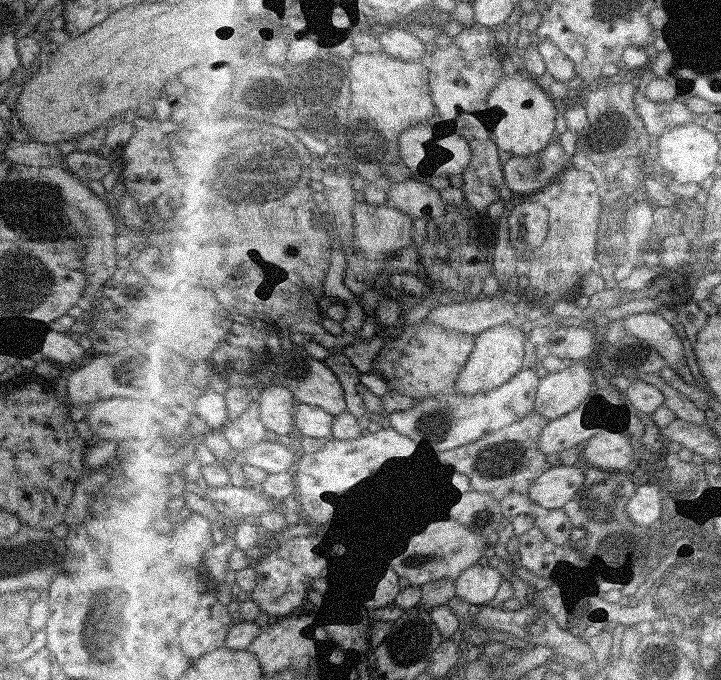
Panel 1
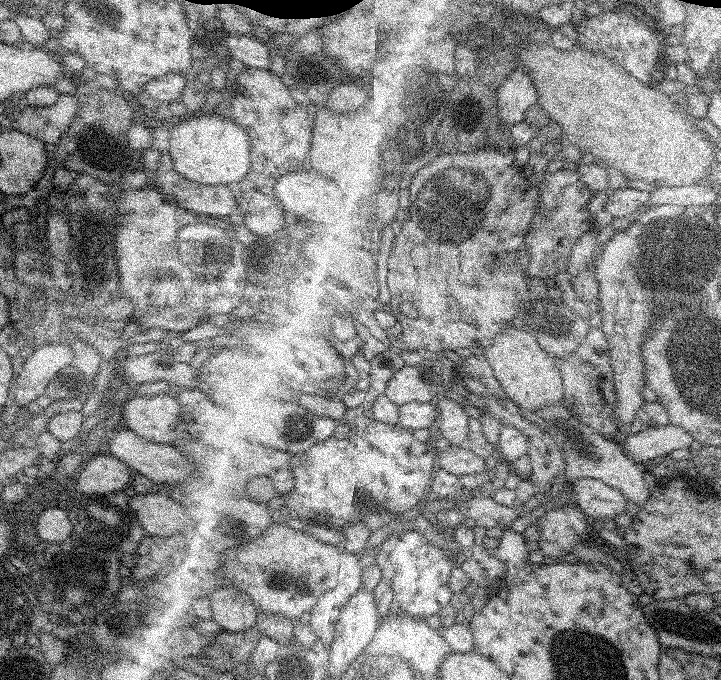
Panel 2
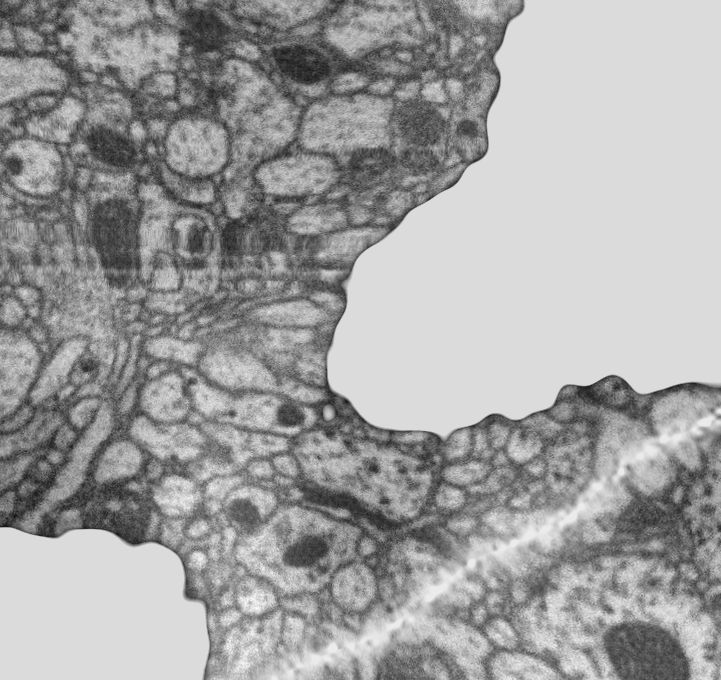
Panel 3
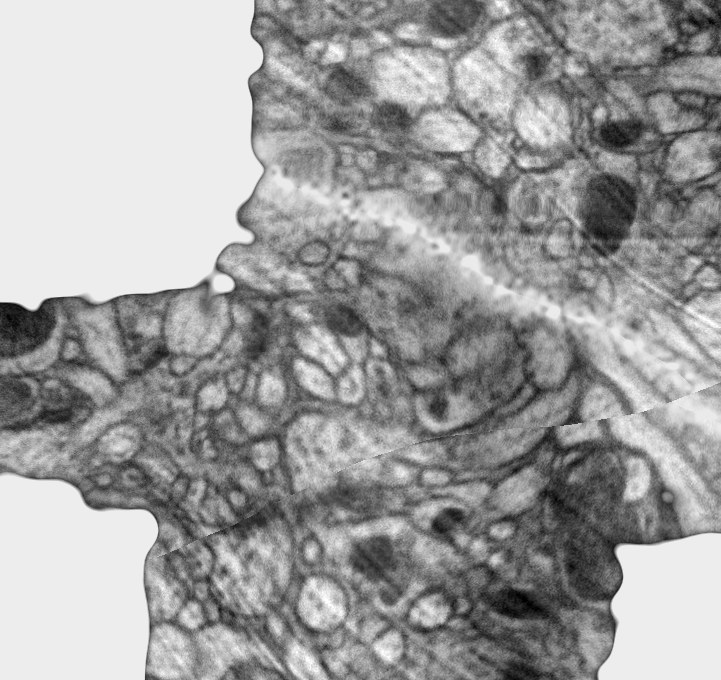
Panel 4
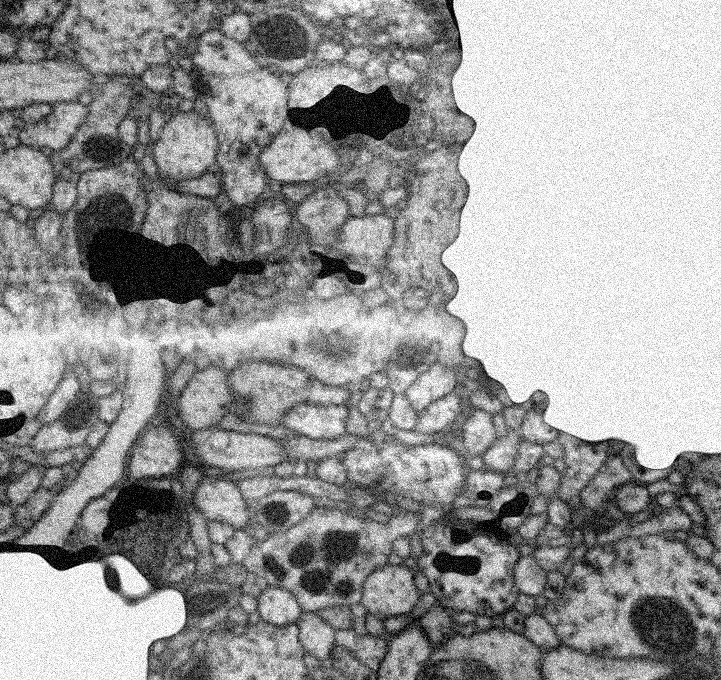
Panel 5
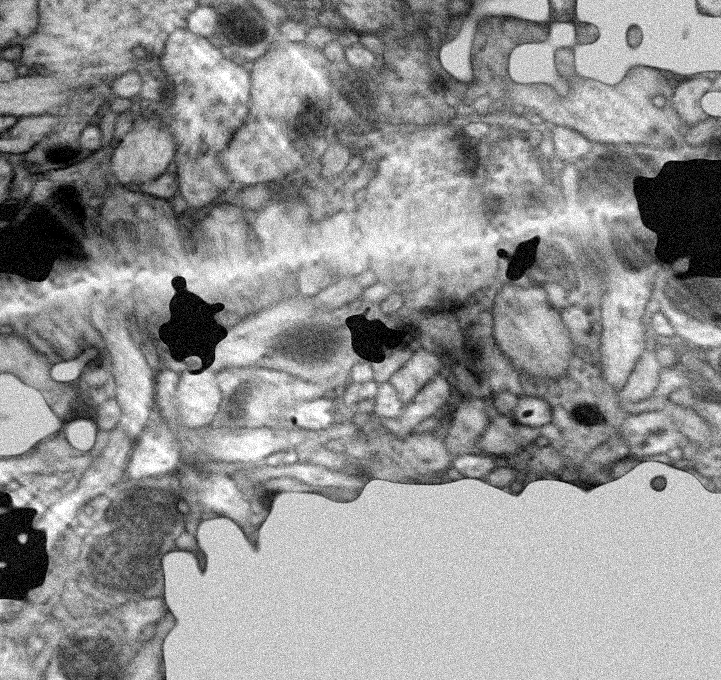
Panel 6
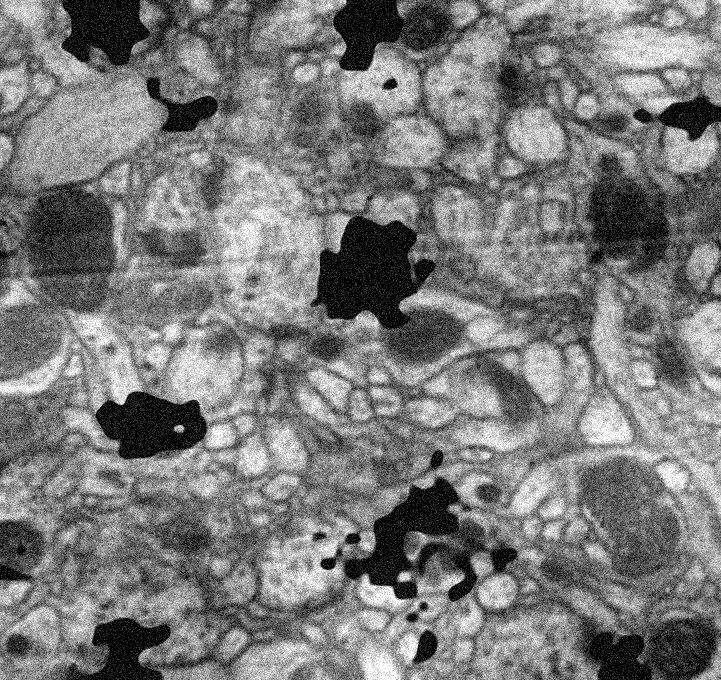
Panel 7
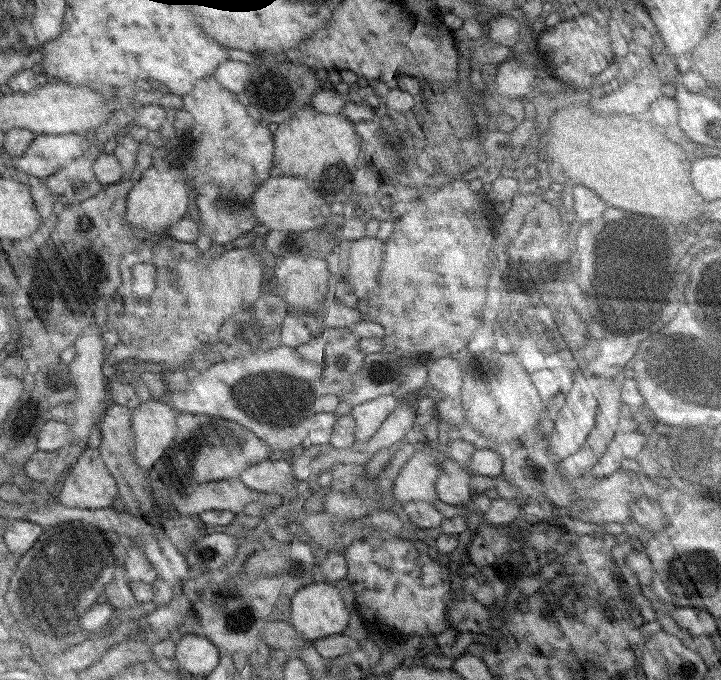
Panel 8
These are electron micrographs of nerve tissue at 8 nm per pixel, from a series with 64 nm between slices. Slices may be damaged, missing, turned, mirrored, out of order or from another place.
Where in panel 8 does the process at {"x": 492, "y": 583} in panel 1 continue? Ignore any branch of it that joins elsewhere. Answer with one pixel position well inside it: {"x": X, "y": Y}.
{"x": 197, "y": 657}

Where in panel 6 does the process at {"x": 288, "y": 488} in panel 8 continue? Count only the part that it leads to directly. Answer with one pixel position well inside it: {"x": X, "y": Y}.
{"x": 314, "y": 416}

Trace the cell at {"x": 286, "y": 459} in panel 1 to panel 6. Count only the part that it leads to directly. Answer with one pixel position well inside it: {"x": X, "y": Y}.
{"x": 497, "y": 439}

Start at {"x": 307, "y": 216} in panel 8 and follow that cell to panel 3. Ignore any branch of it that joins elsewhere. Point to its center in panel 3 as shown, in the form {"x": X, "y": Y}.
{"x": 294, "y": 175}

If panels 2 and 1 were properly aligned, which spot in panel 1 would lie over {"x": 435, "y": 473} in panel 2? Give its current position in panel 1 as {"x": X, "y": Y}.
{"x": 291, "y": 478}

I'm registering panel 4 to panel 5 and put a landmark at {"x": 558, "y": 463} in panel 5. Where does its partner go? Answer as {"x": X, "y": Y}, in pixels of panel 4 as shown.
{"x": 195, "y": 437}

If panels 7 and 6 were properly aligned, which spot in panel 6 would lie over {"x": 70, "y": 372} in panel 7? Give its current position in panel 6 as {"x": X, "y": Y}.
{"x": 668, "y": 330}

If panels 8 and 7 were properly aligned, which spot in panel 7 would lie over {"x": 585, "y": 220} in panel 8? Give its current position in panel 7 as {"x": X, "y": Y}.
{"x": 119, "y": 193}

